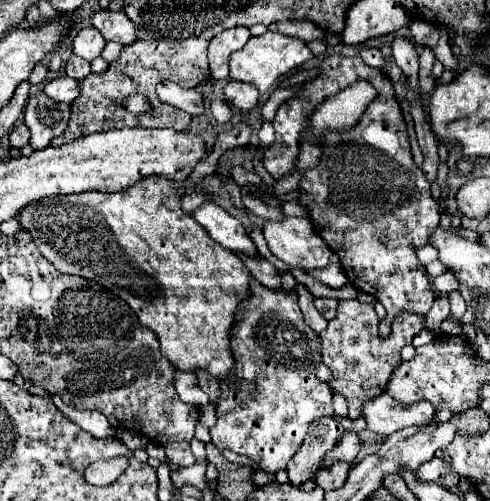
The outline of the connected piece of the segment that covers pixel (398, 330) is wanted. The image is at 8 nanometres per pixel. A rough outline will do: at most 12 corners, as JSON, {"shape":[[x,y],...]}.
{"shape":[[339,301],[319,335],[349,419],[379,397],[425,317],[399,313],[379,339],[371,303]]}

